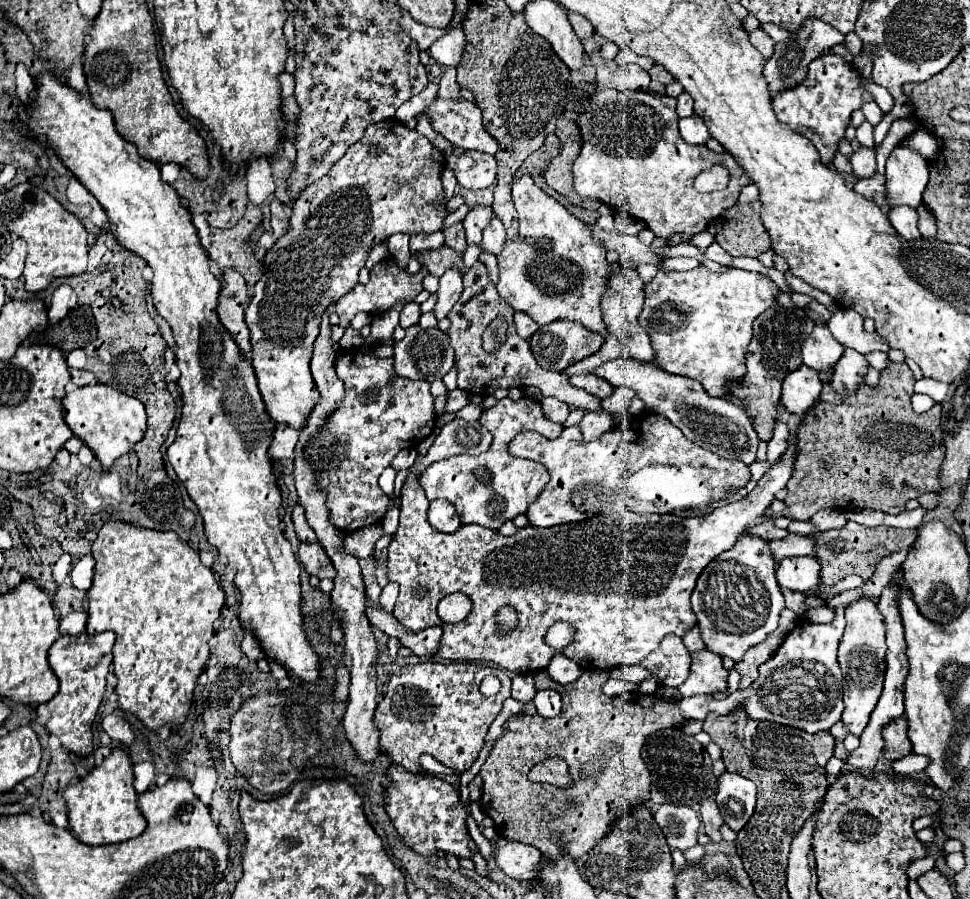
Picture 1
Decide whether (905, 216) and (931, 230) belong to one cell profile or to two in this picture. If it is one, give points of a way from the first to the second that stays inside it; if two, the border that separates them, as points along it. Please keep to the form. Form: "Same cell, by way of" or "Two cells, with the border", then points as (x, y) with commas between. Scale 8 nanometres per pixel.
Two cells, with the border (917, 210), (917, 213), (919, 215), (918, 229), (922, 237)

